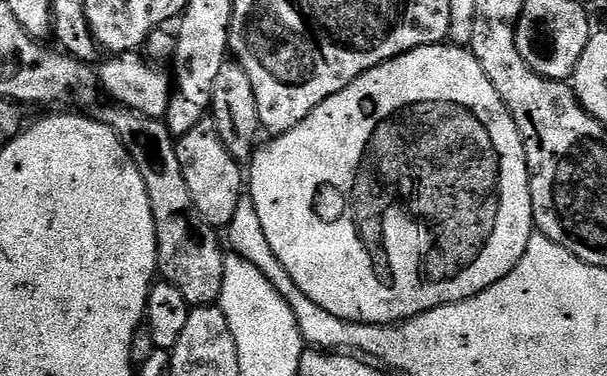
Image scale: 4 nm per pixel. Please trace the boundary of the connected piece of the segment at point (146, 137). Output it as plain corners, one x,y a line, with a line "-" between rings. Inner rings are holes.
106,102
99,104
97,117
118,133
119,140
126,146
136,168
140,168
140,176
144,176
146,181
156,224
161,277
180,288
180,292
184,292
184,300
188,300
191,307
215,305
221,299
224,288
226,254
224,246
222,250
218,243
219,231
207,224
200,212
196,212
196,204
192,204
192,192
188,192
184,168
180,168
178,143
174,135
163,119
144,116
131,106

